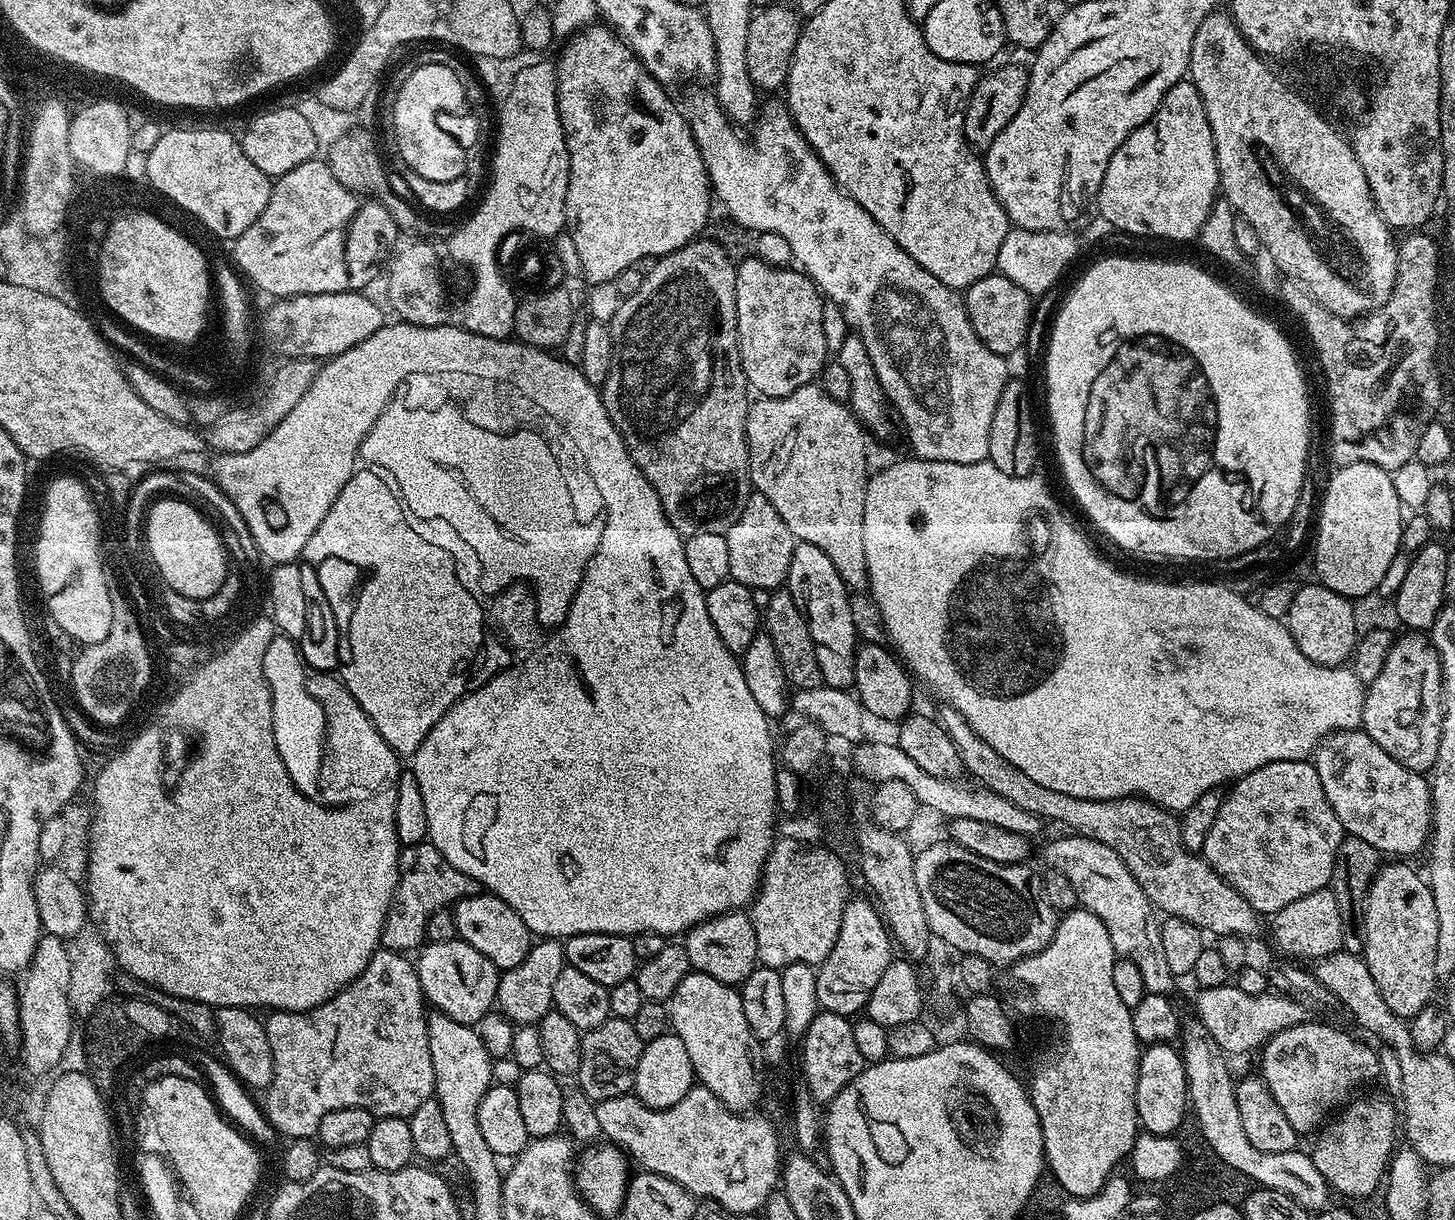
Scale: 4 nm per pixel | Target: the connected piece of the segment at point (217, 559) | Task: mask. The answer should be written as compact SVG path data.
M160 498L146 512L146 545L150 560L163 583L187 598L210 598L228 576L229 553L217 531L195 503L179 498Z

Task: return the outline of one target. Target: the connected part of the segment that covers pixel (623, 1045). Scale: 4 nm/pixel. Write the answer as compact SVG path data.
M612 1016L602 1026L594 1026L594 1030L583 1033L582 1062L578 1073L579 1091L585 1092L594 1102L606 1098L627 1096L633 1091L638 1070L638 1058L642 1054L645 1041L638 1038L631 1020L623 1020Z

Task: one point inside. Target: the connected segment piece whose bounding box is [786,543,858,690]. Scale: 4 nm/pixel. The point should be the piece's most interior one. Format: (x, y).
(817, 588)

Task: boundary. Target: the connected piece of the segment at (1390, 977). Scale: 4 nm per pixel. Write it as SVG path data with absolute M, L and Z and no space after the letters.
M1385 863L1373 877L1365 898L1362 919L1364 935L1362 955L1370 974L1374 974L1374 982L1378 982L1378 990L1382 994L1382 998L1386 998L1386 1006L1390 1006L1390 1010L1394 1010L1394 1014L1411 1018L1418 1014L1418 1010L1422 1010L1434 1000L1432 991L1435 990L1436 983L1438 983L1435 972L1435 951L1438 943L1437 911L1434 910L1434 899L1427 879L1421 873L1420 877L1408 865L1411 863L1388 863Z

